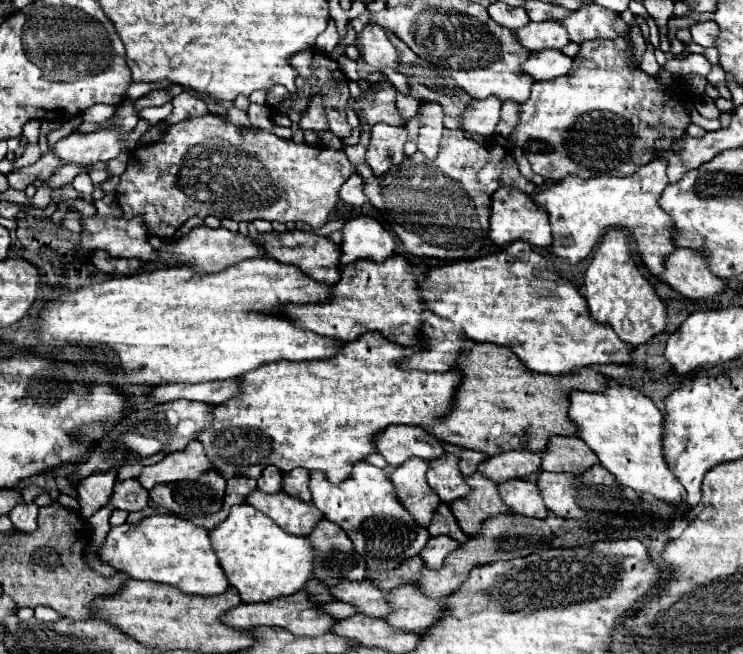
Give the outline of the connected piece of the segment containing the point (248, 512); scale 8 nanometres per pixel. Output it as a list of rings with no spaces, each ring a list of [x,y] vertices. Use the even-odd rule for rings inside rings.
[[[248,504],[232,506],[230,516],[210,532],[210,538],[212,538],[212,546],[218,554],[220,566],[224,568],[230,584],[234,588],[238,588],[244,602],[270,602],[274,598],[286,598],[286,596],[302,590],[312,576],[314,546],[310,544],[310,540],[304,536],[286,534],[276,522],[272,522],[272,518],[258,512],[254,506],[248,506]]]

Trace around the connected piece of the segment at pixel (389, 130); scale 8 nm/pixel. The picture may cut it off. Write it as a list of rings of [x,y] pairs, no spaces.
[[[376,124],[372,126],[372,140],[368,146],[366,160],[376,176],[382,176],[390,170],[396,162],[404,160],[404,144],[406,144],[406,128],[404,126],[390,126],[390,124]]]

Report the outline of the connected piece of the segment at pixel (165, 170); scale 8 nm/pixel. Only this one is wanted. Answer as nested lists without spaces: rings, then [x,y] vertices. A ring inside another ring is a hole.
[[[208,114],[172,124],[160,142],[130,152],[128,166],[120,176],[120,192],[116,194],[116,200],[126,218],[142,214],[150,232],[164,238],[172,238],[188,218],[206,218],[210,214],[218,218],[232,218],[236,222],[262,218],[284,224],[306,222],[310,228],[322,228],[338,208],[342,184],[354,172],[356,168],[350,164],[344,150],[322,150],[306,142],[296,144],[294,140],[282,140],[266,130],[236,128],[226,118]]]

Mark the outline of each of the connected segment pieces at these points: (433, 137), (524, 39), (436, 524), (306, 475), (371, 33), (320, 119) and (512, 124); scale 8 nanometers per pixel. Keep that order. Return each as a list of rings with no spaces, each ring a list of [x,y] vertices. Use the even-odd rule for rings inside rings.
[[[426,102],[422,110],[422,126],[420,126],[420,138],[418,138],[418,150],[434,160],[438,156],[442,130],[444,130],[444,112],[442,106],[436,102]]]
[[[544,20],[544,22],[530,22],[524,28],[516,30],[518,40],[522,42],[522,46],[526,46],[528,50],[544,50],[544,48],[564,48],[570,38],[568,38],[568,30],[554,20]]]
[[[440,504],[438,506],[438,514],[434,514],[434,522],[430,522],[428,532],[432,536],[442,536],[442,534],[444,536],[450,536],[450,538],[454,538],[454,540],[458,540],[462,544],[468,540],[468,536],[460,530],[458,520],[452,514],[452,510],[450,510],[448,504]]]
[[[294,468],[292,472],[284,474],[282,478],[282,490],[290,496],[302,498],[306,502],[310,502],[310,488],[308,488],[308,480],[310,480],[310,472],[306,468]]]
[[[370,24],[362,30],[360,34],[362,38],[362,48],[364,48],[364,60],[374,68],[374,70],[384,70],[384,68],[392,68],[398,70],[400,64],[400,54],[394,48],[394,44],[390,42],[390,34],[386,28]]]
[[[316,94],[312,98],[312,104],[306,112],[306,116],[300,120],[300,128],[302,130],[316,130],[316,132],[324,132],[328,130],[328,118],[326,118],[326,108],[322,104],[322,96]]]
[[[504,102],[502,106],[502,118],[500,118],[500,126],[498,126],[498,134],[502,134],[504,138],[510,138],[512,132],[516,130],[520,120],[520,108],[516,102]]]

